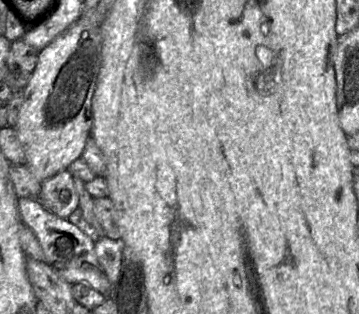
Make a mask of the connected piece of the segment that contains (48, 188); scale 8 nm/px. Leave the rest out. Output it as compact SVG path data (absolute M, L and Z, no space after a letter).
M63 170L42 183L41 204L56 216L68 219L79 207L79 196L73 176Z

